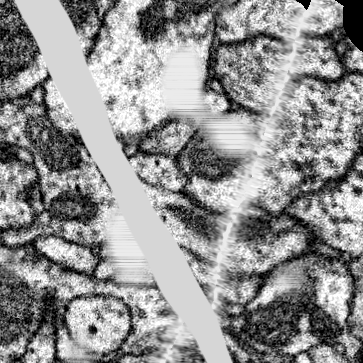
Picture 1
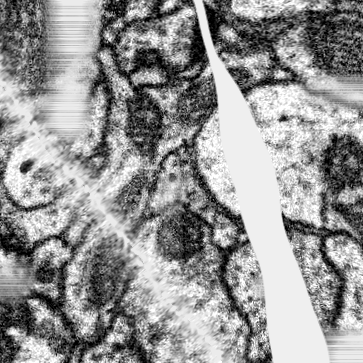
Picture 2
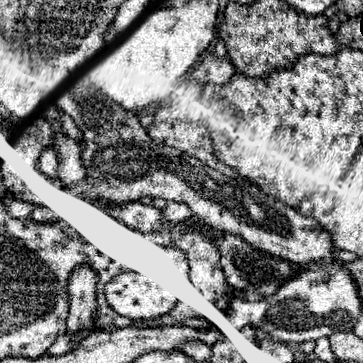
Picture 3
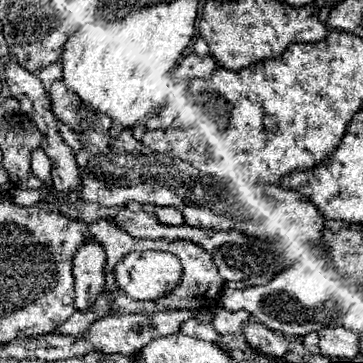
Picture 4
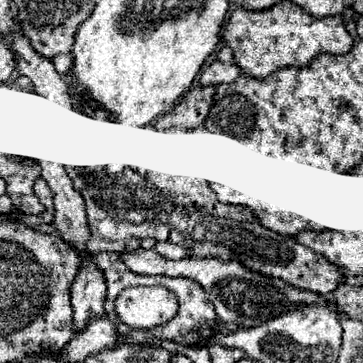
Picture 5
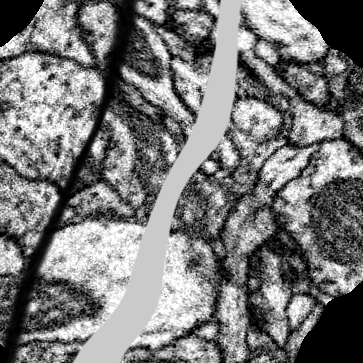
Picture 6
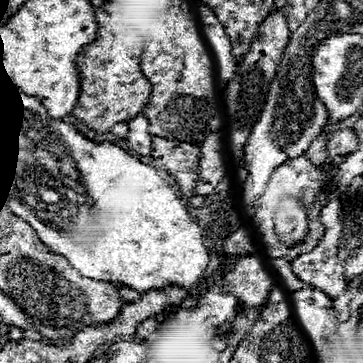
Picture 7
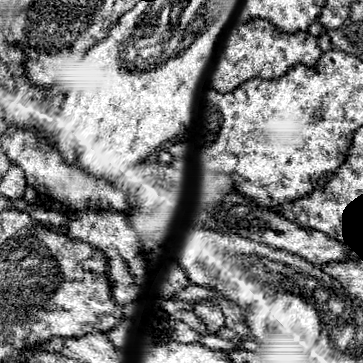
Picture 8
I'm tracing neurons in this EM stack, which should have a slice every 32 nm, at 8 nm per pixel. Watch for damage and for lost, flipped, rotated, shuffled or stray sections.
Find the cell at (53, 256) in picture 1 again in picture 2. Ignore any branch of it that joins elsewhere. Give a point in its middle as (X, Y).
(87, 138)

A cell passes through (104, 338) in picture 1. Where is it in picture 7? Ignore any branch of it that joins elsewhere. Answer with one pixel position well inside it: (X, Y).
(291, 223)

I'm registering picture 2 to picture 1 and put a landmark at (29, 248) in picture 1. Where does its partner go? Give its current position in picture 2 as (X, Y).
(95, 73)

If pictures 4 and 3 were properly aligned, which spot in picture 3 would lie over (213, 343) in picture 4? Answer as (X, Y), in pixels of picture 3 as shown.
(212, 362)

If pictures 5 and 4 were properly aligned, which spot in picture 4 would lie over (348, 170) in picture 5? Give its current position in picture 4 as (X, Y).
(326, 159)

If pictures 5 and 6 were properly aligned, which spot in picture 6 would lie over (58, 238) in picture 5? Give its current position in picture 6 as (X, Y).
(274, 219)

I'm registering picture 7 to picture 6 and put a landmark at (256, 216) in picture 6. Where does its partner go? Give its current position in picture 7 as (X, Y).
(258, 278)

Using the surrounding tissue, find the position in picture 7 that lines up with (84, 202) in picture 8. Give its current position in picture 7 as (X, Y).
(229, 292)

